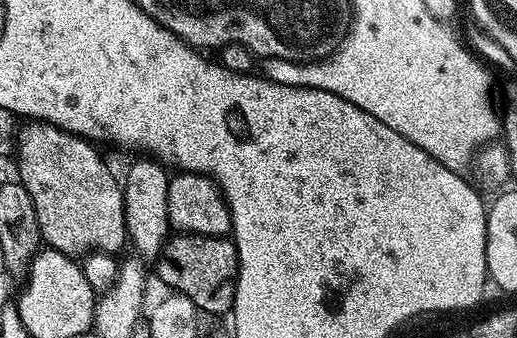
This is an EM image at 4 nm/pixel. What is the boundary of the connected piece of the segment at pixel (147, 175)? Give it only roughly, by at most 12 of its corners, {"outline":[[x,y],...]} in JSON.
{"outline":[[138,158],[121,181],[129,247],[162,255],[168,222],[167,169]]}

